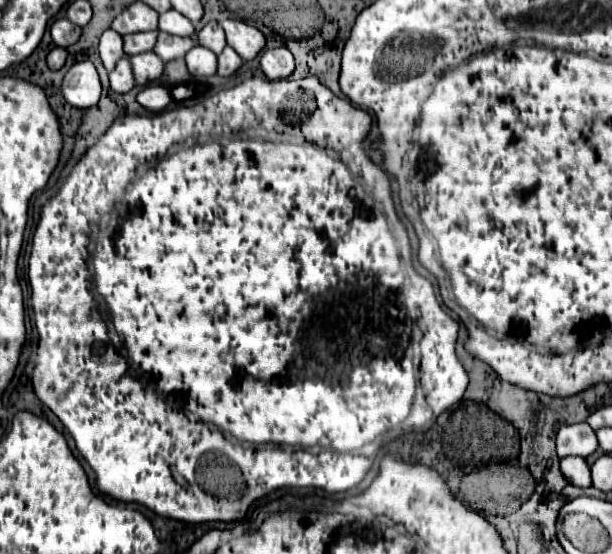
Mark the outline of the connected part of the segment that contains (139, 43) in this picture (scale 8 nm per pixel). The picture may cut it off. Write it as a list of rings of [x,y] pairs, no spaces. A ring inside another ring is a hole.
[[[148,31],[148,33],[132,33],[132,35],[124,35],[124,47],[128,55],[136,55],[136,53],[146,53],[152,51],[158,39],[158,31]]]

